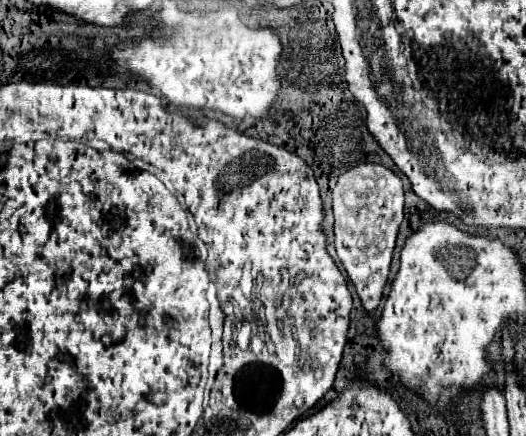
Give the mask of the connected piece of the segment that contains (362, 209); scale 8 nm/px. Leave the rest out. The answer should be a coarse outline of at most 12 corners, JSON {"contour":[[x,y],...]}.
{"contour":[[359,163],[333,189],[335,249],[377,309],[403,221],[403,183]]}

